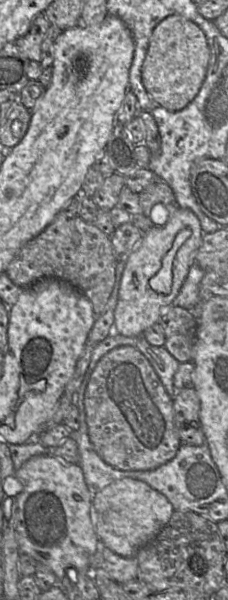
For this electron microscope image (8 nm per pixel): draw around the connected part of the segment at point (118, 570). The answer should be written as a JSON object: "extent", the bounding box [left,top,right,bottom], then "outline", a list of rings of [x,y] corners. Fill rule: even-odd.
{"extent":[91,548,137,584],"outline":[[[100,548],[92,557],[91,575],[94,568],[103,569],[115,582],[122,584],[137,578],[136,557],[124,558],[108,548]]]}

